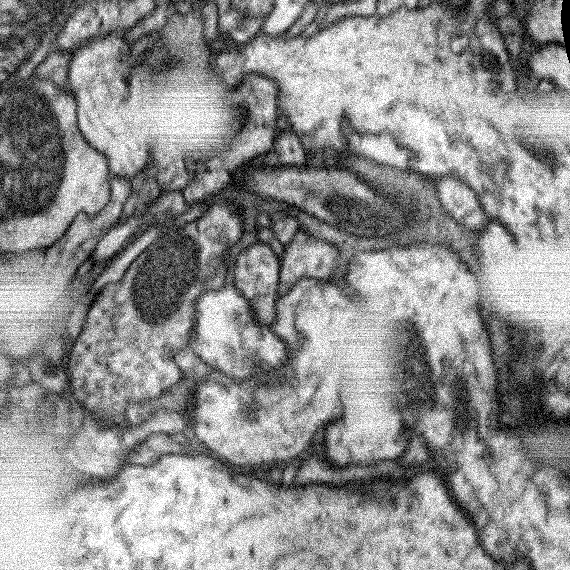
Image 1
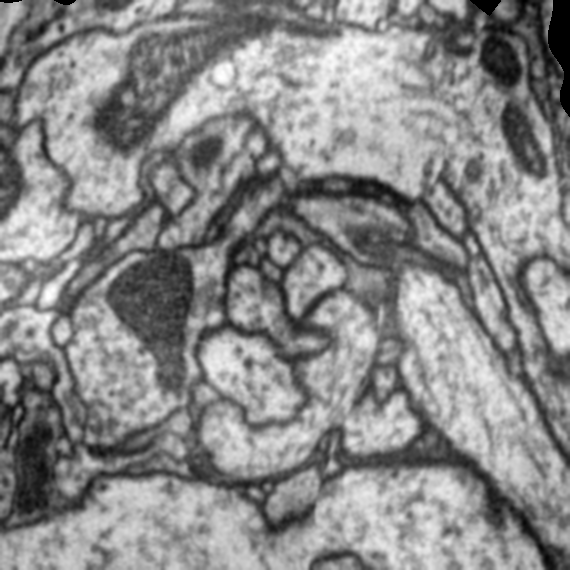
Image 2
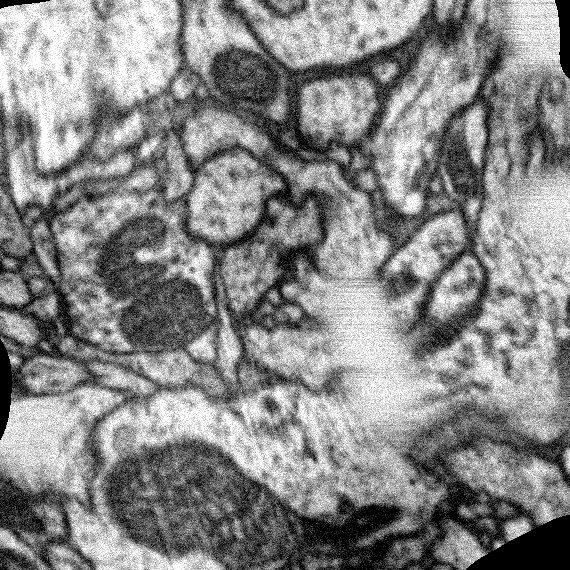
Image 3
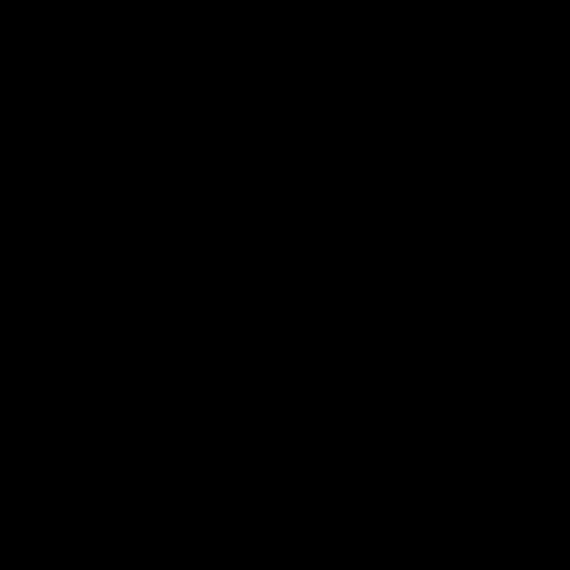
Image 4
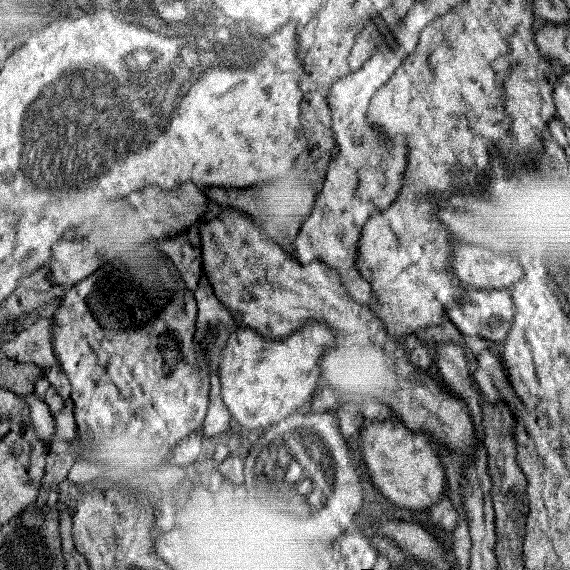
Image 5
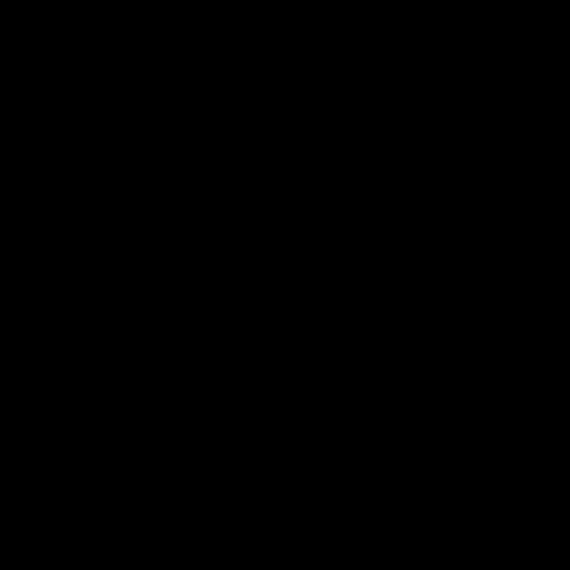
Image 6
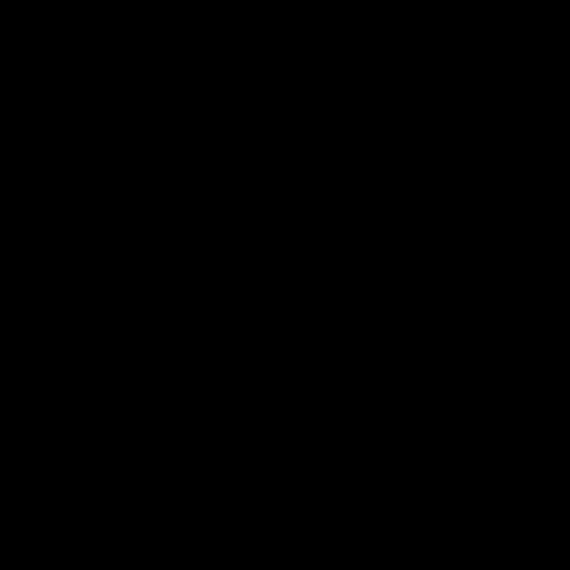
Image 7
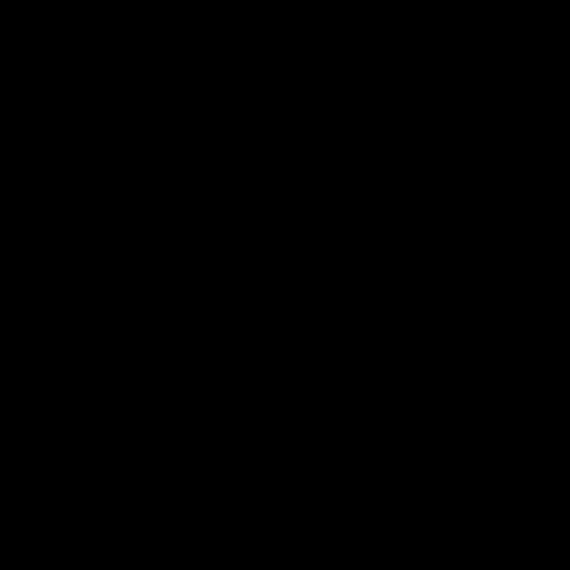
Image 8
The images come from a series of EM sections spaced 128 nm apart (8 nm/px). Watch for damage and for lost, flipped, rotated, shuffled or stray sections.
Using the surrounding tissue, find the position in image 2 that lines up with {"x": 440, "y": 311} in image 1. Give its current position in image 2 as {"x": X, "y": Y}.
{"x": 433, "y": 296}

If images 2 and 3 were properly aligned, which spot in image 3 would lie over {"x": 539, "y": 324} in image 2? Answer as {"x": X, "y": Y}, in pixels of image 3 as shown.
{"x": 512, "y": 143}

